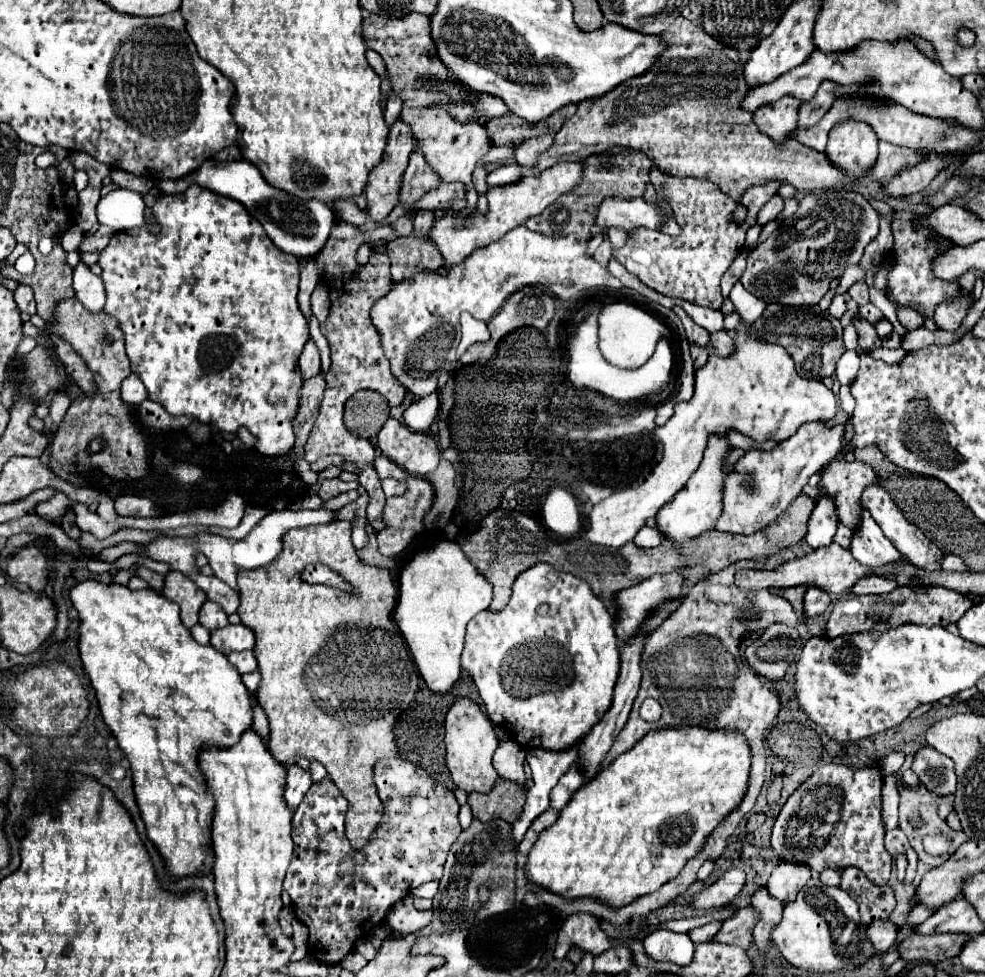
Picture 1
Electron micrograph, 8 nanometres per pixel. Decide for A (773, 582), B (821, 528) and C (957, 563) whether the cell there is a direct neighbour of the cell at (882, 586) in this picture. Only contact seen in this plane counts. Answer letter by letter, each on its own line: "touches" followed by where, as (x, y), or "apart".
A: touches (861, 577)
B: apart
C: apart

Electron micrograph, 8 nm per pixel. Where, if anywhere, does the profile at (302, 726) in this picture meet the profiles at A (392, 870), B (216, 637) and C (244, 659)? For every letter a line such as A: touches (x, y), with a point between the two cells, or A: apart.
A: touches (347, 804)
B: touches (250, 631)
C: touches (255, 658)

